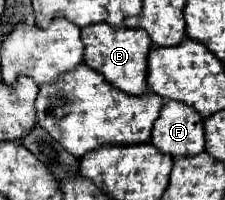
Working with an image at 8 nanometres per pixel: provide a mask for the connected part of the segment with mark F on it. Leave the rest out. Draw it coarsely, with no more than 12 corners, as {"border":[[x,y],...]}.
{"border":[[166,101],[152,145],[172,157],[202,153],[200,113]]}

